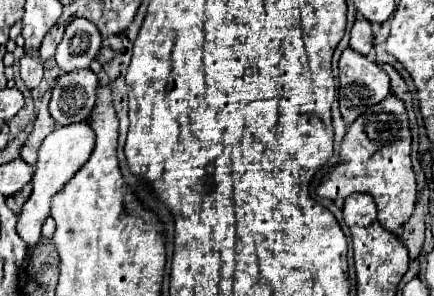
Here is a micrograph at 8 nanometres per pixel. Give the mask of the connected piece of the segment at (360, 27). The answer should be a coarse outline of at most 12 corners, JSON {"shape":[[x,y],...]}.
{"shape":[[356,20],[350,32],[350,48],[368,54],[372,30],[368,20]]}

